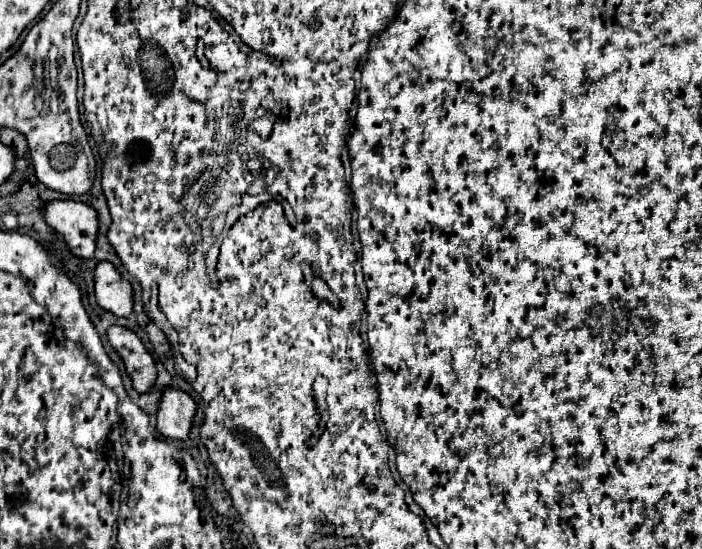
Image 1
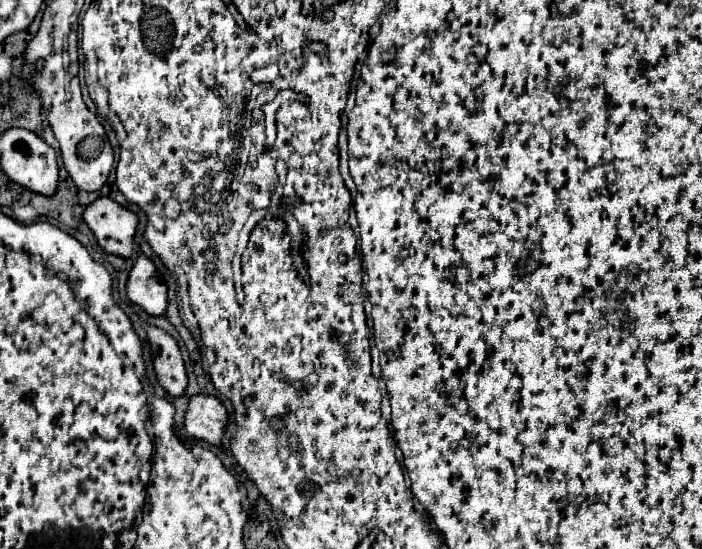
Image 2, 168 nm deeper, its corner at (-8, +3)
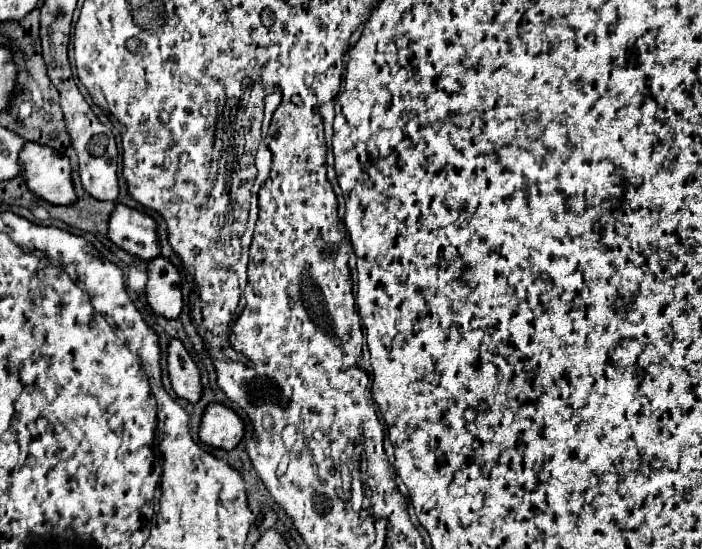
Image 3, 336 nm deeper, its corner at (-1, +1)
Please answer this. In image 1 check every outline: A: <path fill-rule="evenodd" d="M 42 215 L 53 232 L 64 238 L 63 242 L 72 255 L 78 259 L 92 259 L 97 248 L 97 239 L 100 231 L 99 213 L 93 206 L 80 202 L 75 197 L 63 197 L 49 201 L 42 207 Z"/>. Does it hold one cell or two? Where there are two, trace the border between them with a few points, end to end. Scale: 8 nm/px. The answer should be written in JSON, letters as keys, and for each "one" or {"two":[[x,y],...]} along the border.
{"A":"one"}

